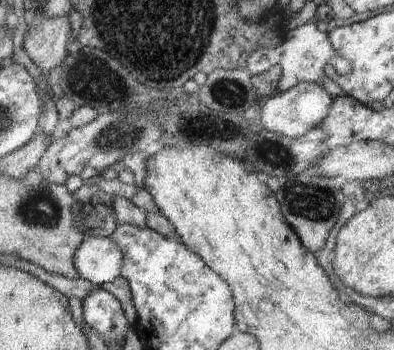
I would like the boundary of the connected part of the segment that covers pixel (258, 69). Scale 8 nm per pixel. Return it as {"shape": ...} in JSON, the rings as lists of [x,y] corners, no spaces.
{"shape":[[[305,24],[285,33],[285,38],[281,40],[275,48],[261,48],[248,55],[247,68],[252,76],[268,75],[272,71],[278,71],[276,75],[275,91],[287,92],[298,82],[310,82],[323,86],[325,79],[324,70],[327,66],[333,66],[341,76],[347,76],[351,72],[351,64],[341,58],[328,39],[326,27],[314,24]]]}

